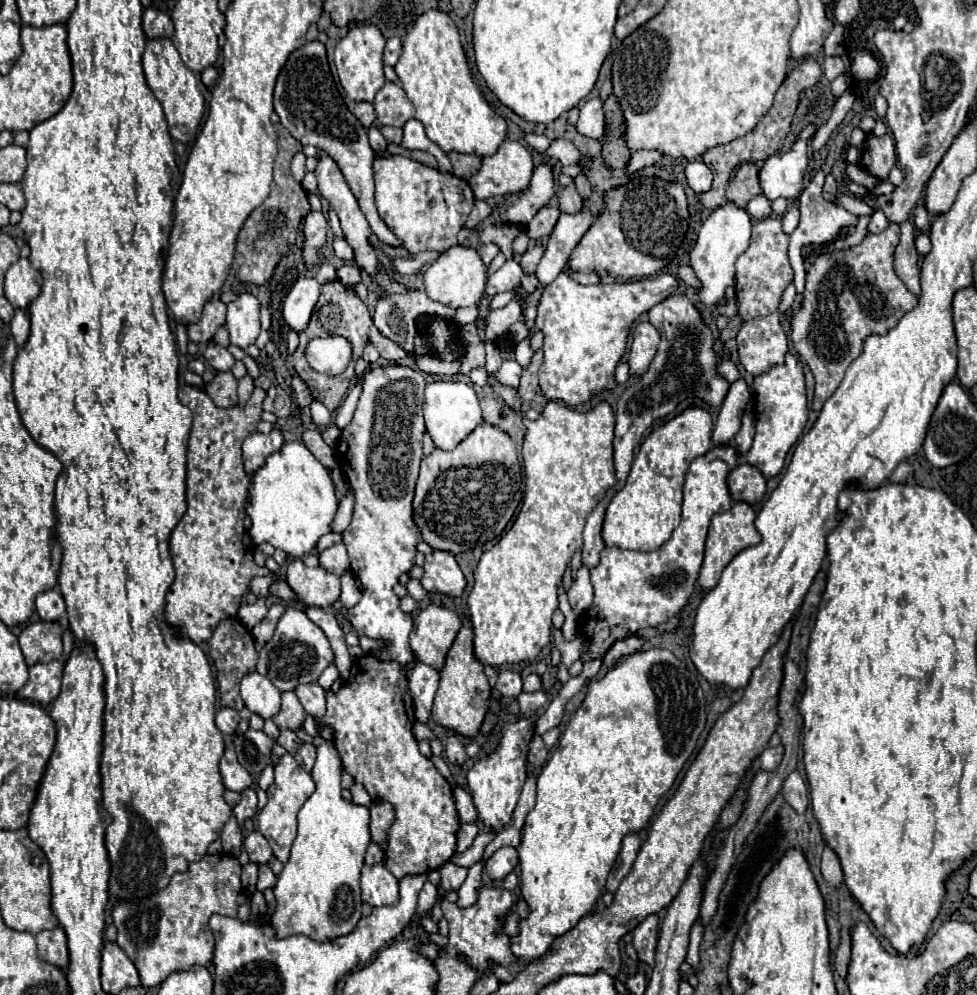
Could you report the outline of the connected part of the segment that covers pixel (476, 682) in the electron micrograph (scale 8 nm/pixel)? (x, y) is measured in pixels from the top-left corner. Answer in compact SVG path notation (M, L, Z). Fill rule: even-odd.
M462 628L446 656L446 664L440 672L440 686L432 704L432 720L464 738L474 738L488 712L490 684L484 674L484 666L474 656L474 634L470 628Z

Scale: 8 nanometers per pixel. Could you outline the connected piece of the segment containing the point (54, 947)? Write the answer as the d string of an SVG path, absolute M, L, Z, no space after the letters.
M58 926L54 930L36 934L36 942L38 942L38 956L44 962L50 962L58 968L68 968L70 956L68 956L68 940L64 928Z

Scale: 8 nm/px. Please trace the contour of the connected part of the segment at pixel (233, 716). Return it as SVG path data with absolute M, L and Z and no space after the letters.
M220 708L218 714L216 714L216 726L220 728L222 734L232 736L236 732L236 728L238 728L238 722L240 722L240 716L232 708Z

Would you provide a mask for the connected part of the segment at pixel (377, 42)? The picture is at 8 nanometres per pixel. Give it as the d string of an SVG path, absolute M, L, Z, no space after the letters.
M364 24L364 26L354 26L348 30L348 34L338 42L336 52L334 52L334 62L336 62L336 70L340 76L340 84L346 90L348 98L356 100L356 102L372 102L376 92L384 86L386 78L384 78L384 70L382 70L382 50L384 50L384 36L382 32L372 26L372 24Z

